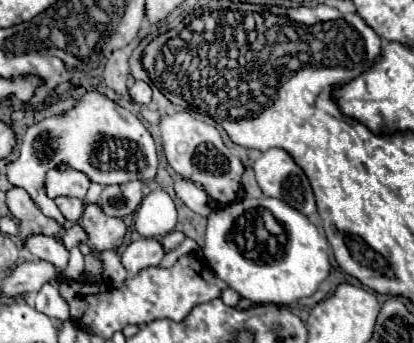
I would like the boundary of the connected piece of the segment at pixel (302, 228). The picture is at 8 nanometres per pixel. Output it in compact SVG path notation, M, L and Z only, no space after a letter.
M241 198L221 208L213 208L207 218L207 234L203 246L207 264L211 266L215 276L219 276L229 288L233 288L239 296L253 300L255 304L289 306L299 298L311 296L331 270L325 250L329 250L327 238L317 232L307 216L277 198Z

